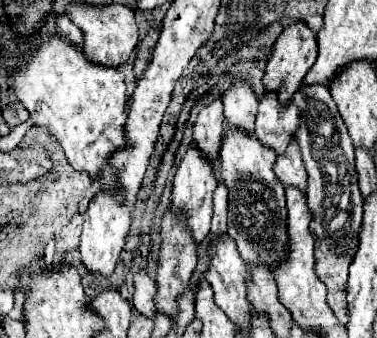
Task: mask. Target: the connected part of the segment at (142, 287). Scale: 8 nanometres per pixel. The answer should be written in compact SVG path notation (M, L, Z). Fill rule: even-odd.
M145 271L135 273L133 281L135 281L133 307L145 317L155 317L155 313L157 313L157 309L155 309L155 293L157 293L155 281Z

